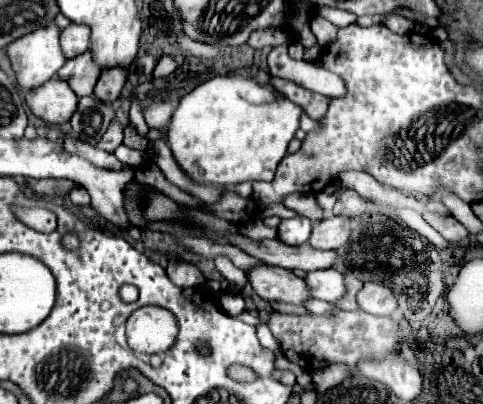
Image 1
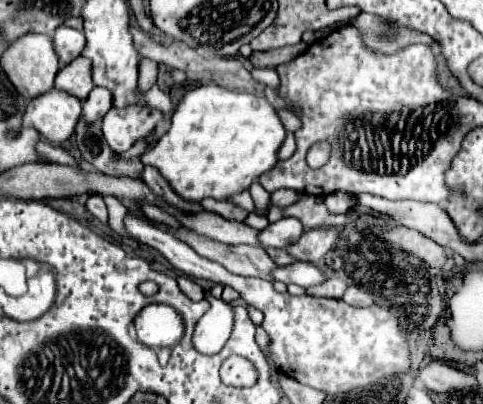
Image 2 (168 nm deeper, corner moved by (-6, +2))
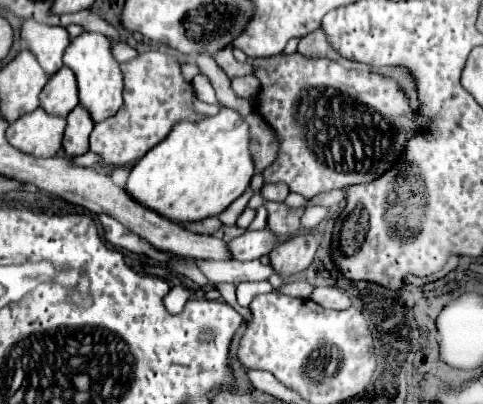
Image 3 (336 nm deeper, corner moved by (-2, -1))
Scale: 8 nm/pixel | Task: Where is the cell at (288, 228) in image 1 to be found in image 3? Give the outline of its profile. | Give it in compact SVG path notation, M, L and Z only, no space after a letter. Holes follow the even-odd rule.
M268 228L250 232L246 230L242 236L230 242L230 250L234 250L236 260L254 260L270 254L270 250L278 244L278 236L272 234Z

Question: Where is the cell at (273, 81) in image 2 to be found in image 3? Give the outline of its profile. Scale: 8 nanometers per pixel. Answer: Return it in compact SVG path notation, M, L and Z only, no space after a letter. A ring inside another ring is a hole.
M248 74L248 76L240 76L240 78L234 78L232 80L232 88L234 92L240 96L240 98L256 98L258 92L260 92L260 80L254 76L254 74Z

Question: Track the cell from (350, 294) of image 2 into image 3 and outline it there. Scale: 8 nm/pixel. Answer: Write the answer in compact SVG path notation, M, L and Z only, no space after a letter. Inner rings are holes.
M316 288L310 296L310 300L314 302L320 302L320 306L326 306L326 308L334 308L334 310L346 310L352 306L352 300L338 288Z

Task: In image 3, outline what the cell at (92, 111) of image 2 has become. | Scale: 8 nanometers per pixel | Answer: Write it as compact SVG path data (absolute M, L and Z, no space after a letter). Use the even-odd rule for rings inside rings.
M76 106L66 120L68 126L66 126L66 138L62 140L62 146L68 156L80 156L88 150L88 136L94 128L94 120L84 106Z

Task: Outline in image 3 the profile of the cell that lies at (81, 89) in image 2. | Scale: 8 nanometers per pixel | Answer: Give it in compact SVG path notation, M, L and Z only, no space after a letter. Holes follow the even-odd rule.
M62 66L56 74L50 76L46 90L42 90L40 104L46 106L46 110L64 116L68 116L68 112L78 104L76 76L68 66Z

